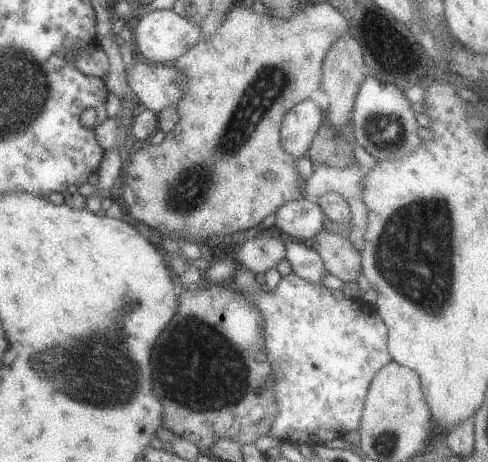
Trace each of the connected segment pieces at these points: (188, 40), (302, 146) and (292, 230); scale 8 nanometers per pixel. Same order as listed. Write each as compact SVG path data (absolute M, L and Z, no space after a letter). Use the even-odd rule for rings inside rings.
M156 9L139 18L131 43L134 44L135 53L140 53L143 58L150 60L150 63L162 64L173 63L200 39L200 23L192 22L189 18L176 14L172 9Z
M310 98L298 103L282 119L280 129L282 148L296 159L305 156L323 118L324 112Z
M300 198L289 200L278 207L275 227L296 240L308 242L323 228L325 216L314 200Z

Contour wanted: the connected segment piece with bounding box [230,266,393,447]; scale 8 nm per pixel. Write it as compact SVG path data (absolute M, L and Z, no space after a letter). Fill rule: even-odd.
M237 266L230 289L242 293L263 314L264 350L275 370L271 387L278 405L269 436L292 445L324 445L334 438L354 436L365 405L365 396L374 375L393 358L387 349L388 329L376 307L362 298L336 300L332 289L311 283L296 273L282 277L276 288L262 288L251 270Z

